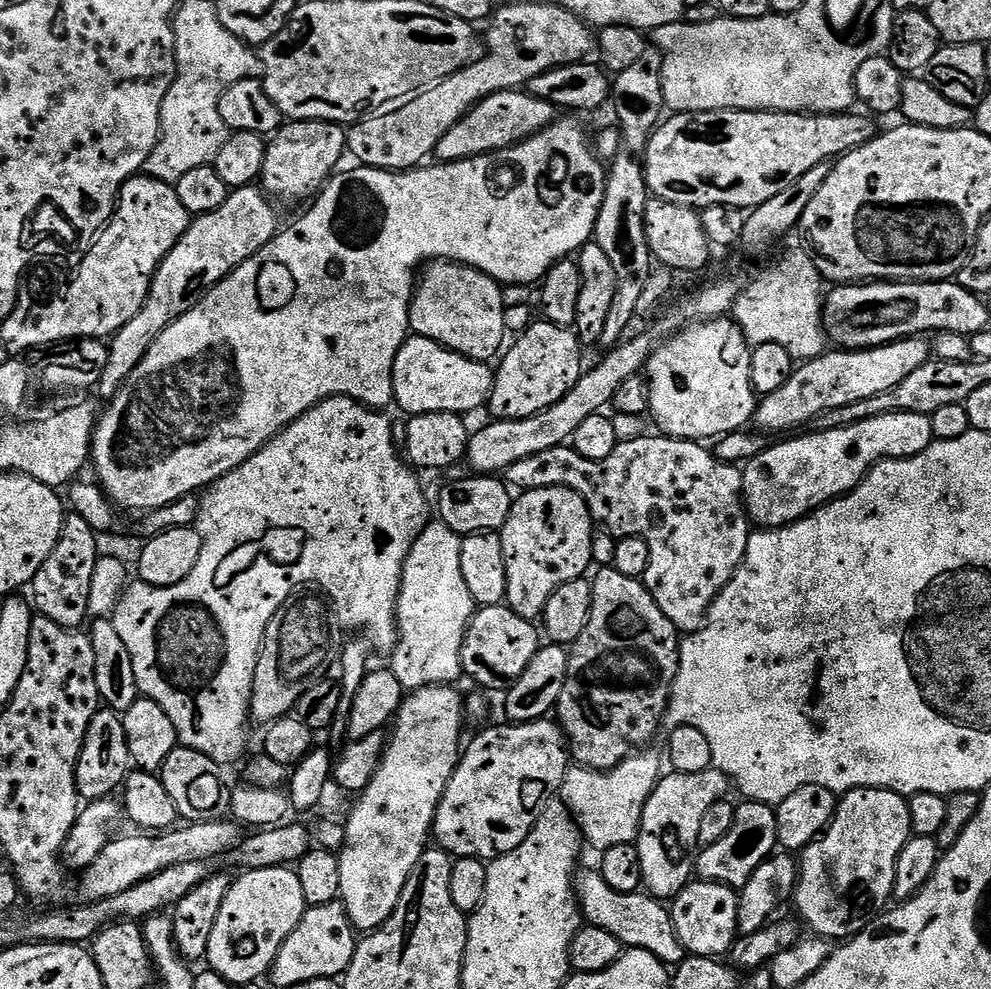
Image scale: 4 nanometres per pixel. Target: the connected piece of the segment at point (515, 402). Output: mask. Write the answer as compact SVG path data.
M538 322L530 323L530 325L524 329L523 332L519 333L519 335L513 339L516 341L513 342L512 349L510 349L510 344L510 347L503 353L502 359L499 361L499 364L501 363L500 368L498 364L498 367L495 369L496 381L492 387L492 393L488 395L488 403L486 408L487 411L490 410L493 412L491 415L497 420L521 420L522 418L530 418L534 414L538 414L542 410L546 410L550 406L554 406L554 402L561 400L561 398L563 398L568 393L568 391L571 390L571 388L580 381L580 377L582 375L582 367L580 368L580 351L582 351L580 337L576 335L572 328L560 328L556 324L550 324L547 322L539 323L540 324L538 324Z

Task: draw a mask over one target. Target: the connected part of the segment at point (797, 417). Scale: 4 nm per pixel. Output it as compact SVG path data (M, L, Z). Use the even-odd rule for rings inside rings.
M910 336L907 340L895 340L892 344L883 344L881 348L866 348L863 350L828 350L824 355L817 356L815 360L810 360L801 363L799 367L793 371L792 377L786 382L786 386L782 386L778 390L774 390L774 394L763 397L756 405L756 415L754 417L754 424L761 433L769 434L768 432L784 432L780 434L788 434L791 428L800 428L803 424L811 425L817 416L822 415L823 412L834 410L838 406L850 406L854 402L862 402L862 398L874 398L874 394L886 394L886 390L894 390L894 386L898 386L898 382L902 382L902 378L907 378L908 375L914 374L914 370L918 370L918 366L922 366L930 359L930 344L927 339L919 336Z

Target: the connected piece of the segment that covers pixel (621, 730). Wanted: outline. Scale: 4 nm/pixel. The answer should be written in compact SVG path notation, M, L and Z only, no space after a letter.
M601 567L597 576L591 577L592 609L586 622L586 630L571 645L568 654L568 673L562 686L562 694L554 709L555 719L564 730L570 756L577 765L597 768L607 772L618 766L634 750L643 749L656 736L665 723L668 699L674 686L674 678L680 665L681 637L674 622L658 610L658 602L644 585L643 579L635 580L626 574L618 574L614 567Z

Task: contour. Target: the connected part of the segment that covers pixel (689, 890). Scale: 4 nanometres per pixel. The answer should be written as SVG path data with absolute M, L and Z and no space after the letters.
M702 879L688 883L670 904L672 921L685 953L713 958L720 958L728 953L738 935L736 927L739 901L737 889L728 888L724 884Z

